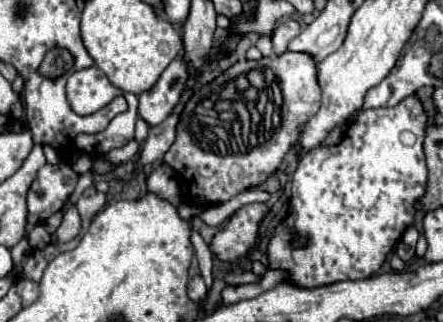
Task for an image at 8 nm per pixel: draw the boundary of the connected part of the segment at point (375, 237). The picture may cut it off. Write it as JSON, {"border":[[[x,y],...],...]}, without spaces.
{"border":[[[411,95],[397,107],[361,111],[355,123],[345,131],[341,143],[311,149],[305,159],[299,161],[299,167],[293,175],[289,215],[281,221],[269,241],[269,267],[285,269],[293,283],[309,289],[345,279],[367,279],[369,275],[377,273],[385,261],[385,255],[413,223],[413,203],[425,193],[425,127],[427,117],[421,101]]]}

